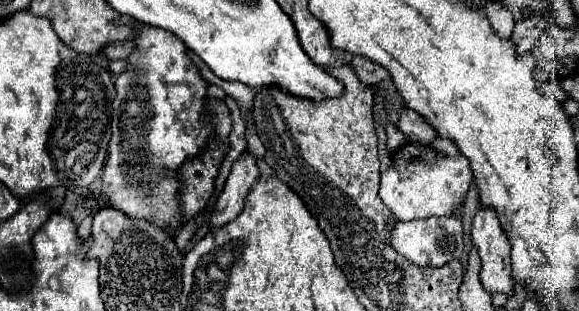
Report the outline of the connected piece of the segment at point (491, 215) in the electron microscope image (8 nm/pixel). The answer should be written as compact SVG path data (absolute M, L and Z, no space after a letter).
M479 205L477 215L473 217L473 243L479 249L479 257L483 269L479 273L481 283L491 293L503 291L513 293L513 279L511 279L511 245L501 231L501 223L493 207Z

